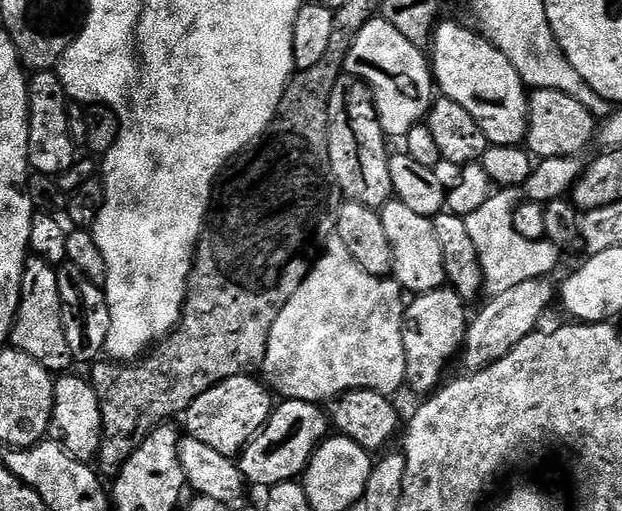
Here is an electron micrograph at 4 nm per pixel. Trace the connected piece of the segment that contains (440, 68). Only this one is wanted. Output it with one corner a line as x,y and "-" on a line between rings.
447,20
437,25
430,43
435,85
443,97
462,104
478,120
491,145
520,146
528,137
529,91
507,56
483,34
472,30

